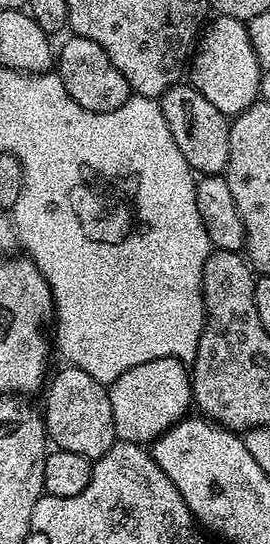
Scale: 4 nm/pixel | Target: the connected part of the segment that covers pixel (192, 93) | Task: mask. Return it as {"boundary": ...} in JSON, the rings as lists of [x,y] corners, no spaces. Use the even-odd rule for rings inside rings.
{"boundary":[[[187,81],[170,87],[163,94],[161,102],[165,121],[169,121],[169,133],[173,133],[173,141],[177,141],[177,149],[181,149],[191,170],[200,176],[222,176],[229,161],[231,124],[228,116],[223,115],[221,109],[216,109],[210,101],[205,101],[205,97],[201,97],[201,93],[197,93],[197,89]]]}

